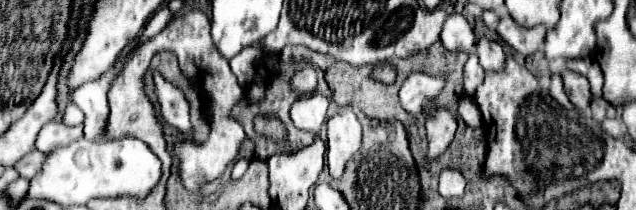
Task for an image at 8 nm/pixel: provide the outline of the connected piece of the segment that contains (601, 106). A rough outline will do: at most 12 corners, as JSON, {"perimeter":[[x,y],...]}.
{"perimeter":[[594,98],[592,118],[614,118],[616,108],[604,98]]}

